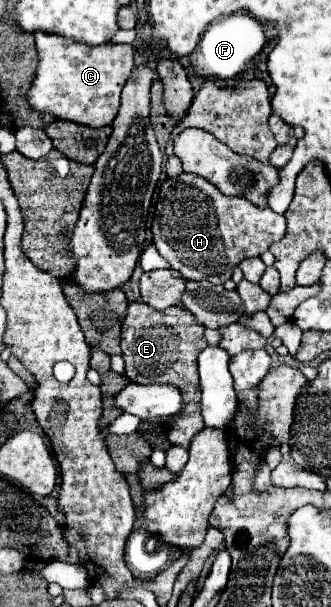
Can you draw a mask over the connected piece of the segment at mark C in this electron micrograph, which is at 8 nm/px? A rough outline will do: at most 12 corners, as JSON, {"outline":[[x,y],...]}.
{"outline":[[34,37],[36,111],[110,125],[132,45]]}

